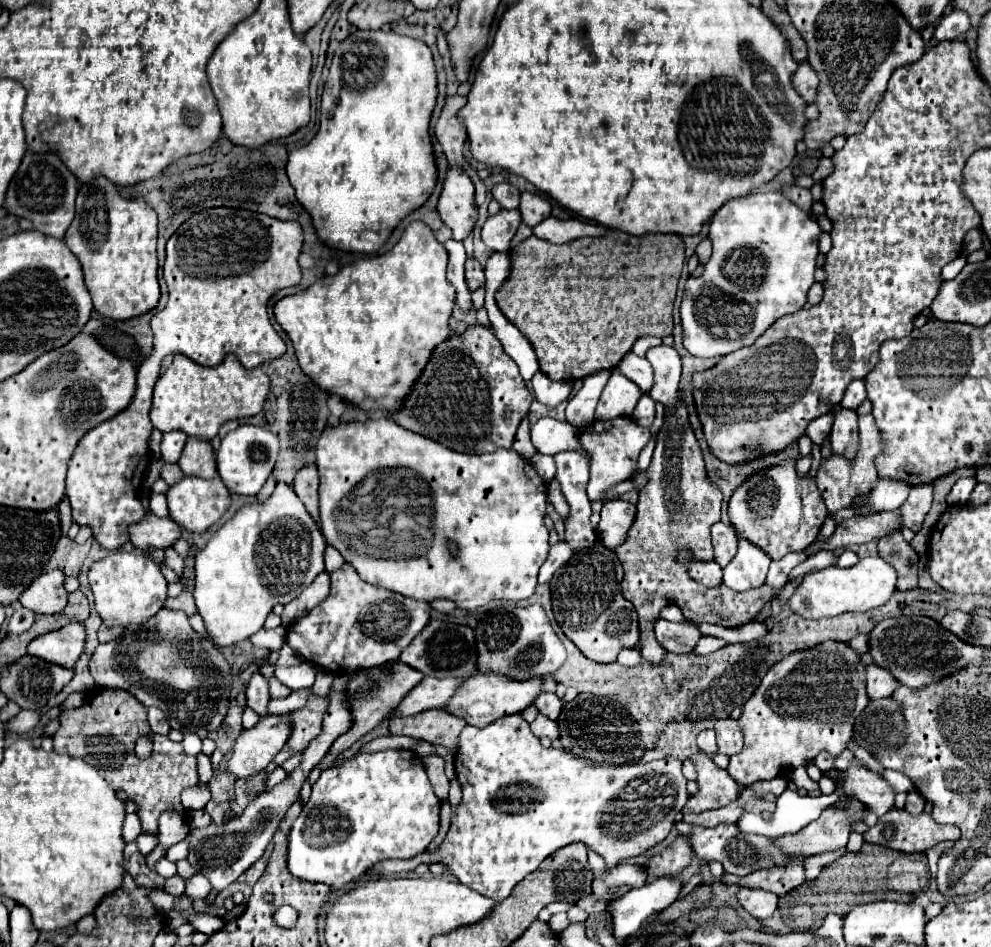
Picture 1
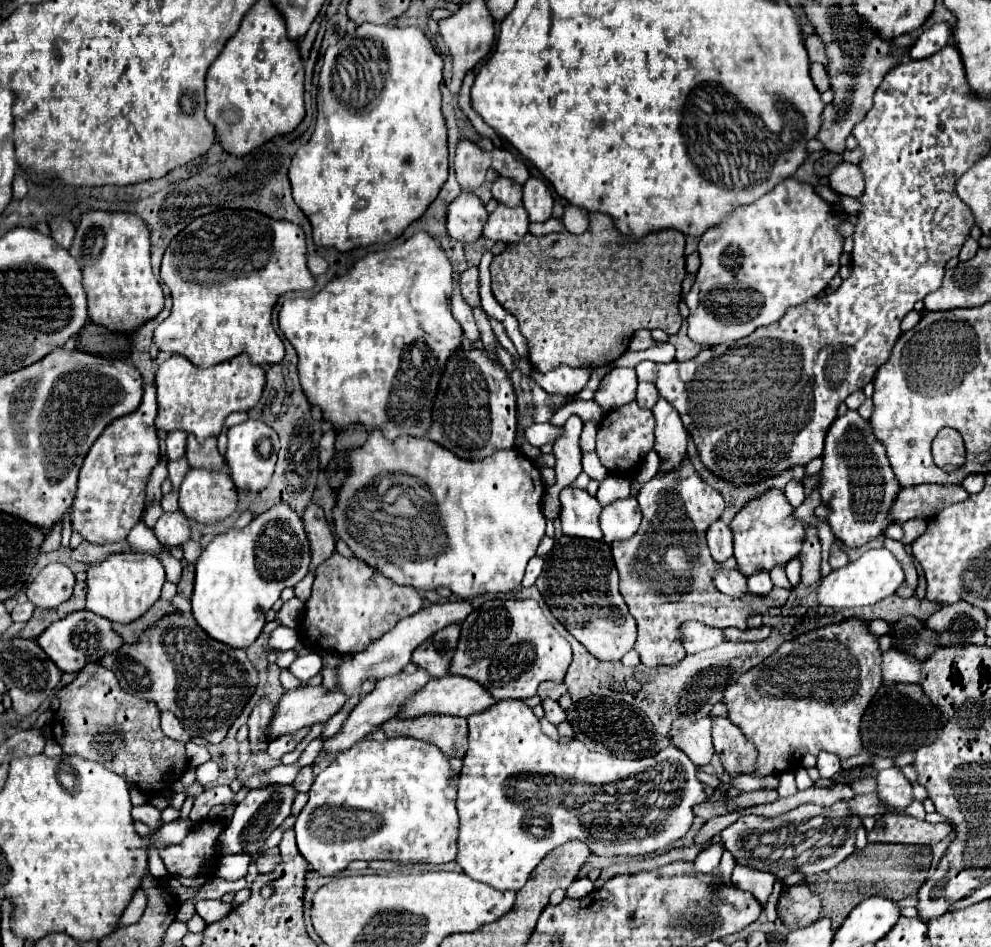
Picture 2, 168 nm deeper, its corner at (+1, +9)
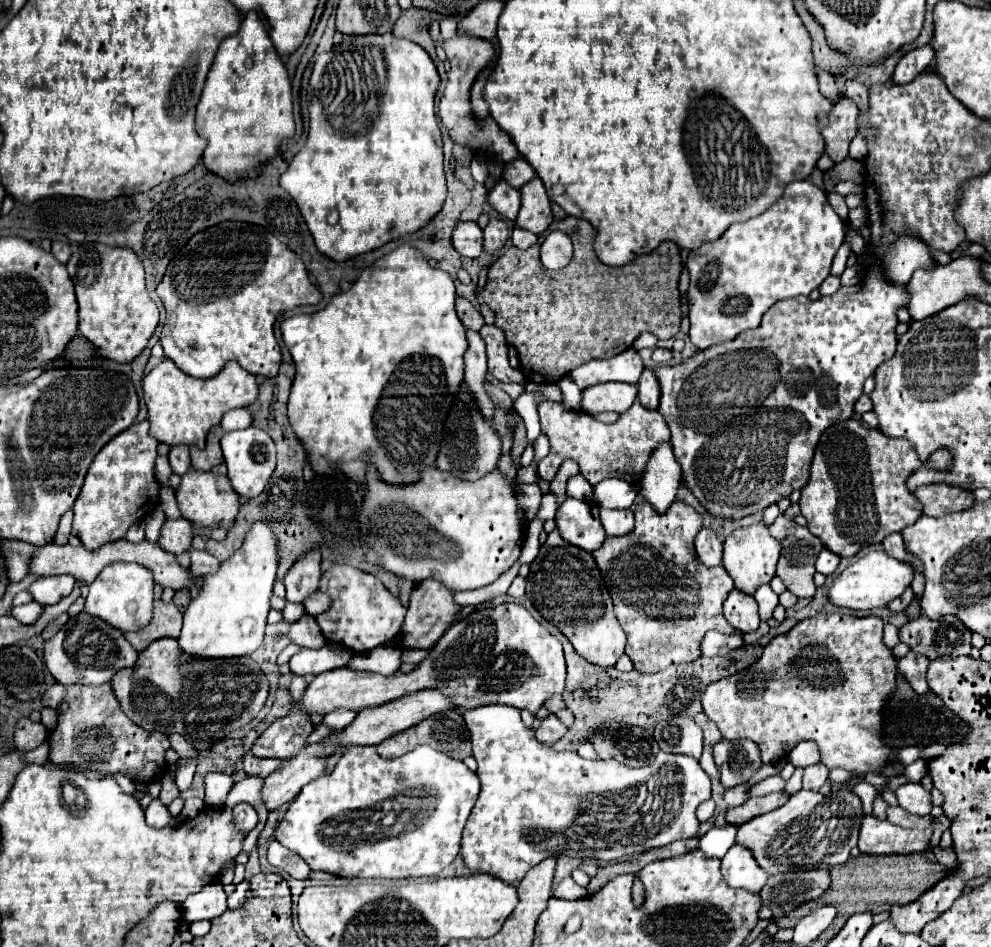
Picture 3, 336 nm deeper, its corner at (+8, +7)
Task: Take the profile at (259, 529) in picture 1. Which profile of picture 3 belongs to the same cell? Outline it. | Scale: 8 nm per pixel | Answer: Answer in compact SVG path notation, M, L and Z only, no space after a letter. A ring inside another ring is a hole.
M254 522L242 546L214 574L204 574L198 596L184 610L184 626L178 636L182 652L202 658L250 656L262 644L266 616L270 612L272 586L278 572L278 536L266 522Z

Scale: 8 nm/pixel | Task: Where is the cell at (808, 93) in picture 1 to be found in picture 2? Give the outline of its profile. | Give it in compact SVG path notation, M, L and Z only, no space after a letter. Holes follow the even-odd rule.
M811 64L811 78L819 92L829 90L829 78L827 78L827 70L823 64Z

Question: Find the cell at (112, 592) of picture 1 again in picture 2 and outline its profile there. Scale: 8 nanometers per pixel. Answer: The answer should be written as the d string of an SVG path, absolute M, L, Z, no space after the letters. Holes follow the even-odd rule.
M137 552L111 554L105 562L87 570L87 586L89 586L87 610L105 616L111 622L131 624L159 600L163 582L165 582L165 570L155 556Z

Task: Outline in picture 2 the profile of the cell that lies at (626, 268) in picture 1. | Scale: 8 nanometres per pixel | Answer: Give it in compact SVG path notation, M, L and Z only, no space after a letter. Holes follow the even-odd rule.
M591 214L589 216L589 228L587 232L575 236L575 234L569 234L569 232L553 232L553 234L547 234L543 238L535 238L531 234L523 236L521 242L515 242L515 244L509 244L499 256L493 258L491 262L491 290L493 290L493 296L495 300L509 312L517 318L517 324L519 324L519 330L521 334L525 336L527 340L527 346L529 346L529 362L539 370L539 372L551 372L559 366L591 366L591 368L597 368L597 366L605 366L605 364L611 364L615 362L621 354L627 352L627 346L631 342L631 336L635 330L641 330L641 328L647 328L647 330L655 330L655 328L661 328L665 330L669 336L677 334L679 328L681 328L681 314L679 314L679 300L681 300L681 282L685 278L685 236L677 230L661 230L661 232L655 232L655 234L649 234L645 236L643 240L637 240L637 242L625 242L617 228L613 226L613 220L607 216L607 214ZM621 240L621 244L619 244ZM547 258L553 258L553 264L543 264Z

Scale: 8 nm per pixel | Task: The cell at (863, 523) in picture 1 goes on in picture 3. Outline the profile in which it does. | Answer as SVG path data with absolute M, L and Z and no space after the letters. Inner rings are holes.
M930 484L930 486L920 486L914 490L914 496L924 504L922 514L940 518L948 512L958 512L966 510L968 506L974 504L974 494L956 486L946 486L946 484Z

